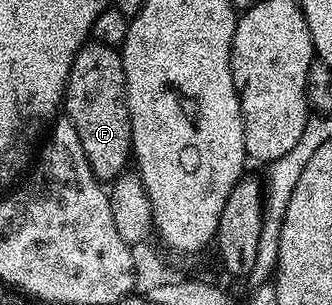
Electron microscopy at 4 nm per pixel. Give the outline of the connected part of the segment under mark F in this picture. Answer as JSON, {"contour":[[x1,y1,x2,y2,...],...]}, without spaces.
{"contour":[[85,43,78,51,74,63,70,67,68,86,64,88,62,102,63,116,74,123,74,131,78,131,78,139,82,139,82,151,86,151,86,159,90,163,90,171,101,183,111,183,125,172,127,163,132,157,132,124,128,114,128,96,124,90,124,58,111,45]]}

